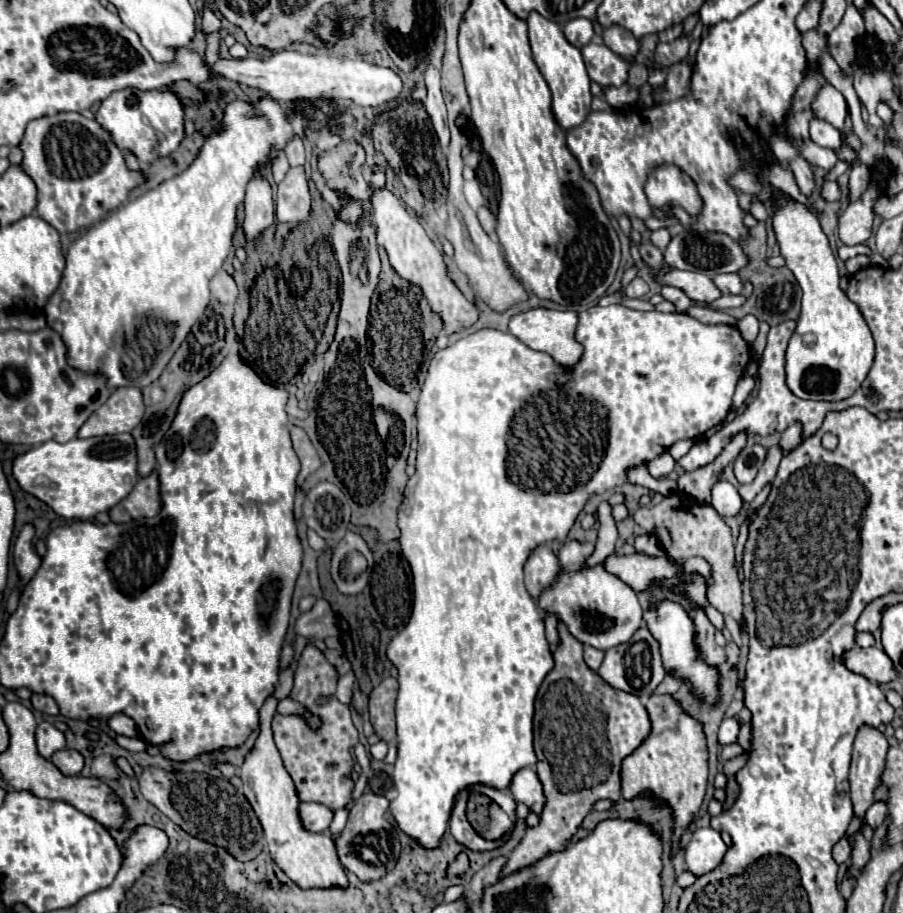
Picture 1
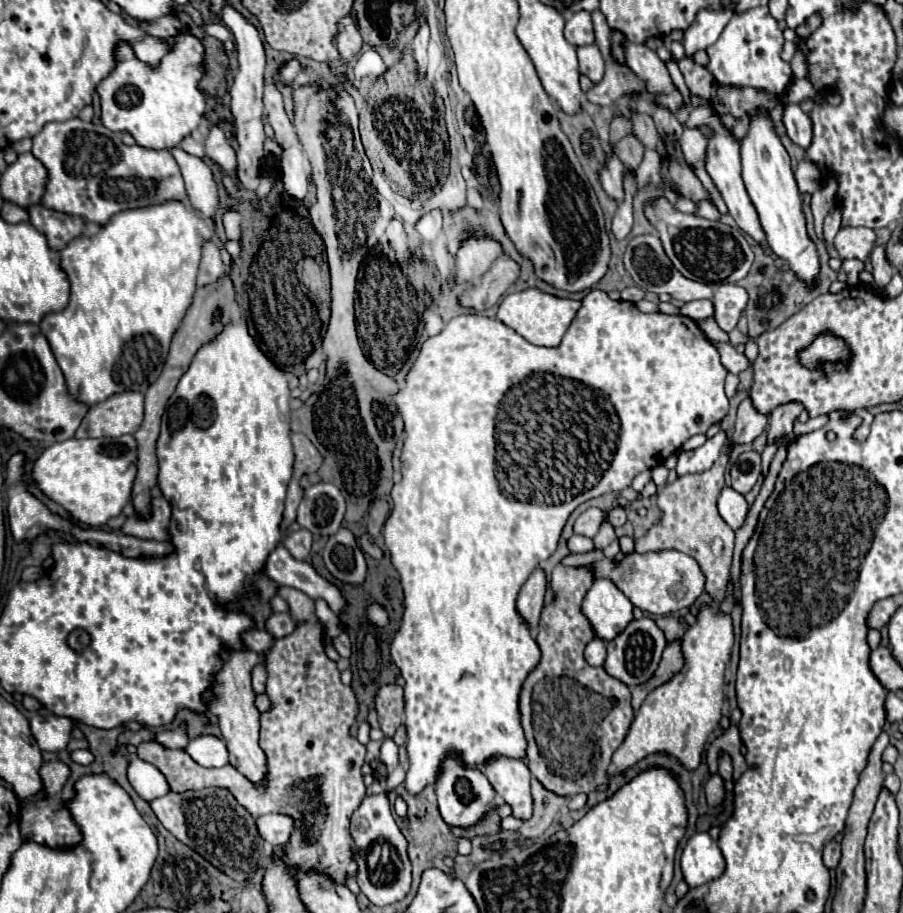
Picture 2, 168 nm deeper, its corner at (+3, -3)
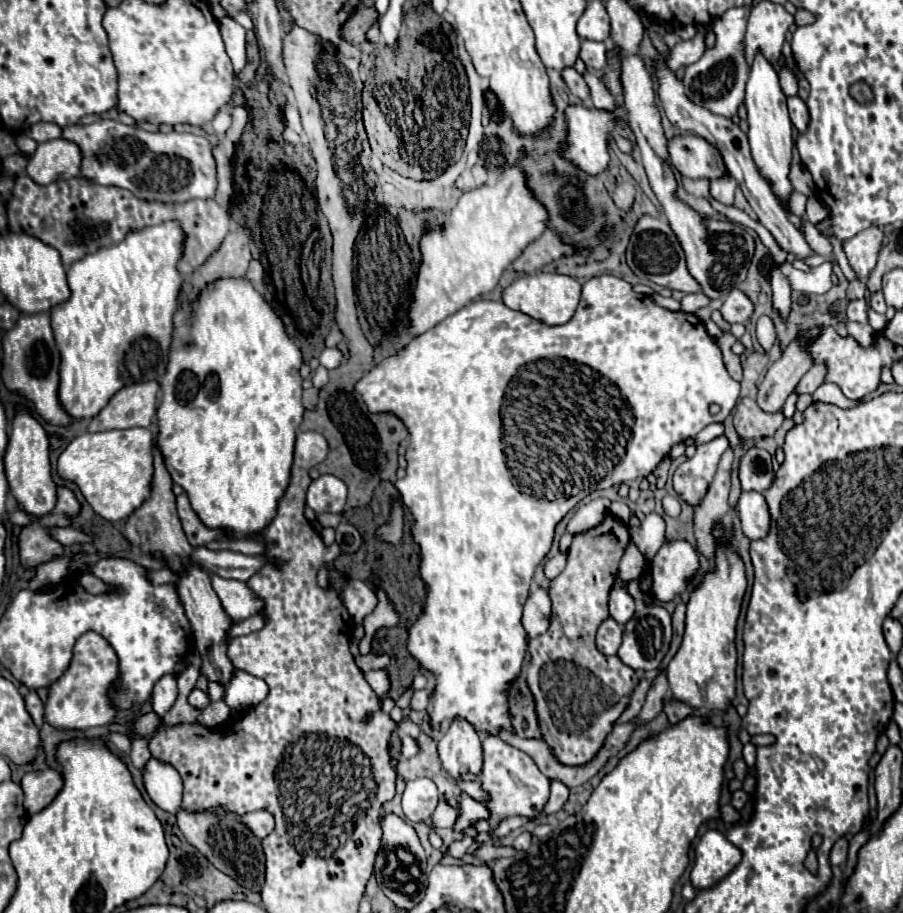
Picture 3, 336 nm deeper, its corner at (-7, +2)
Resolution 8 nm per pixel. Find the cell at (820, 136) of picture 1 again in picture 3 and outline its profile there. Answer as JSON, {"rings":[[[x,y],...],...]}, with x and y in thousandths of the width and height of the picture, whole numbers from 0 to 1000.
{"rings":[[[874,106],[874,108],[872,108],[872,115],[874,115],[874,128],[876,128],[876,135],[878,135],[885,143],[891,143],[894,135],[896,135],[894,115],[891,115],[885,106]]]}

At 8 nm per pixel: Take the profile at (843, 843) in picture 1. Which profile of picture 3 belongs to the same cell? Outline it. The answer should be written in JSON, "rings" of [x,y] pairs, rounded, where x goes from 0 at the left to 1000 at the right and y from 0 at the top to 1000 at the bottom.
{"rings":[[[931,917],[922,926],[922,930],[918,934],[918,943],[920,943],[920,947],[934,947],[938,943],[938,919],[936,917]]]}

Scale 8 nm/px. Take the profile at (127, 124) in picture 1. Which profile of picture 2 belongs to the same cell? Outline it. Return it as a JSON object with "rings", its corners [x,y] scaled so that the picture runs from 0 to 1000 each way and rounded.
{"rings":[[[207,35],[192,42],[192,46],[194,46],[192,55],[178,66],[176,74],[165,74],[163,70],[154,68],[147,55],[141,48],[134,48],[130,55],[130,74],[107,96],[112,105],[112,136],[125,145],[143,145],[150,151],[150,158],[158,162],[172,162],[172,164],[196,162],[198,156],[220,138],[227,123],[229,103],[218,96],[218,90],[225,83],[225,79],[220,77],[227,64],[225,50],[216,39]]]}

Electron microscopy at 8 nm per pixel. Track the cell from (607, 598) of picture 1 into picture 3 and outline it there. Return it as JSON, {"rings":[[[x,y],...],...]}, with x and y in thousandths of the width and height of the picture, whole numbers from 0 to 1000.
{"rings":[[[677,645],[677,652],[674,652],[674,674],[692,685],[703,671],[703,658],[701,654],[694,650],[694,645]]]}

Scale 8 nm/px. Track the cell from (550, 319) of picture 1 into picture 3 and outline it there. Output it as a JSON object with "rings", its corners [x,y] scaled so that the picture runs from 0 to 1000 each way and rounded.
{"rings":[[[592,299],[592,301],[579,301],[570,306],[566,312],[557,317],[557,332],[570,341],[579,341],[590,349],[604,352],[606,356],[623,356],[628,354],[641,332],[643,323],[643,312],[630,303],[630,301],[619,301],[619,299]]]}

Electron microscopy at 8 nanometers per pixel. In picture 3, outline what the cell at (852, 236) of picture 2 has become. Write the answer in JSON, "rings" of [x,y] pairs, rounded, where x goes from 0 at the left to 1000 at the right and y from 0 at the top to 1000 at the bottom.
{"rings":[[[962,249],[934,266],[934,275],[938,277],[940,290],[947,297],[949,306],[960,306],[967,297],[976,275],[976,264],[978,253],[973,249]]]}

